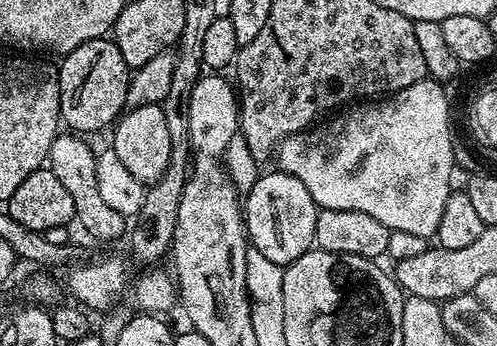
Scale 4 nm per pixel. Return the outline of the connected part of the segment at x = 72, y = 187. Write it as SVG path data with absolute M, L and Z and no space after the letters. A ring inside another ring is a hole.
M58 134L55 142L51 142L51 150L47 167L59 178L59 183L71 193L75 201L75 220L93 240L117 240L126 235L127 217L118 214L114 208L107 206L107 202L99 195L99 178L95 178L95 162L97 152L88 144L88 139L77 134Z

